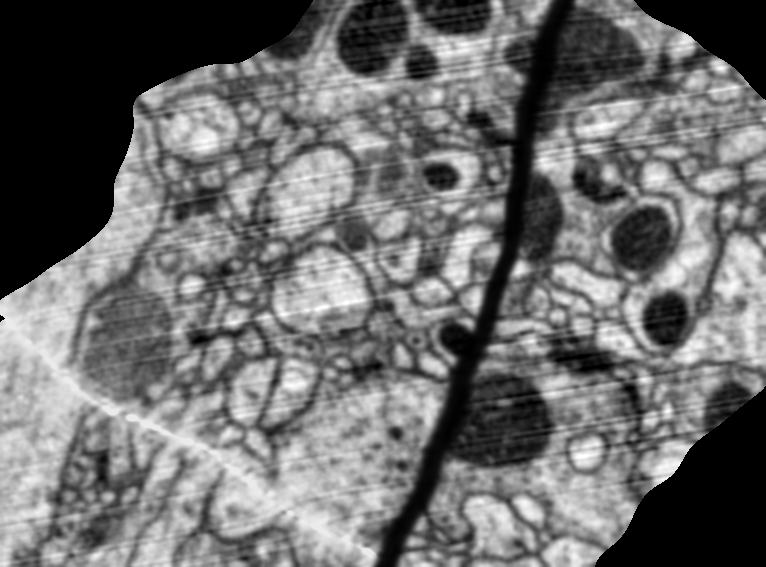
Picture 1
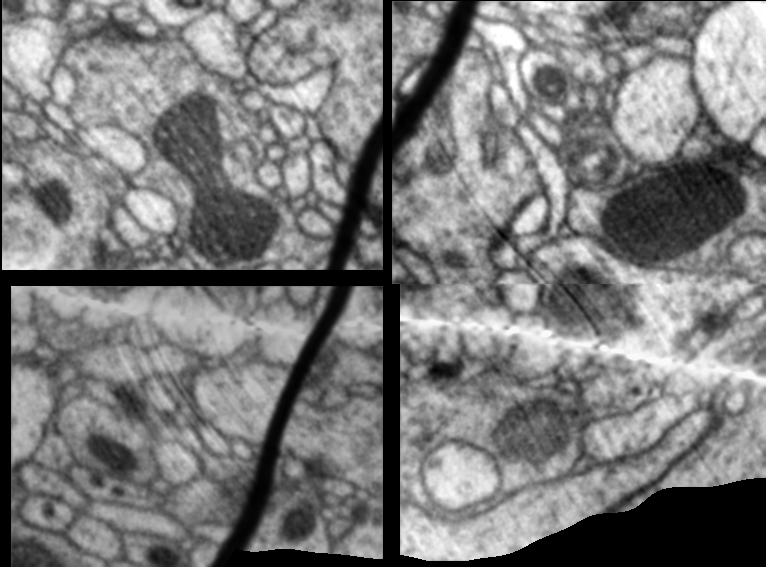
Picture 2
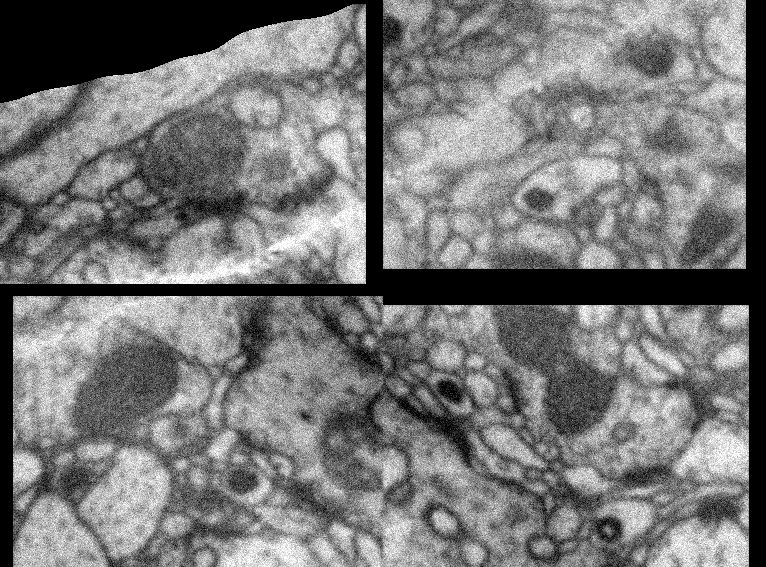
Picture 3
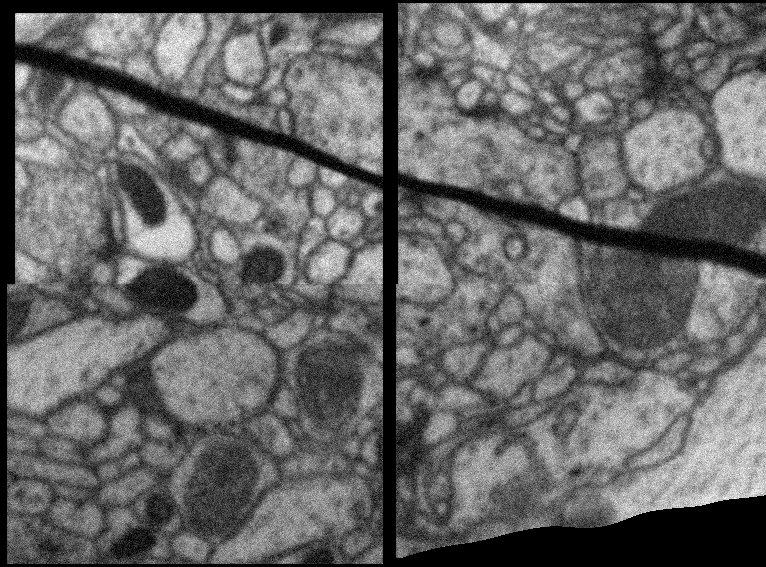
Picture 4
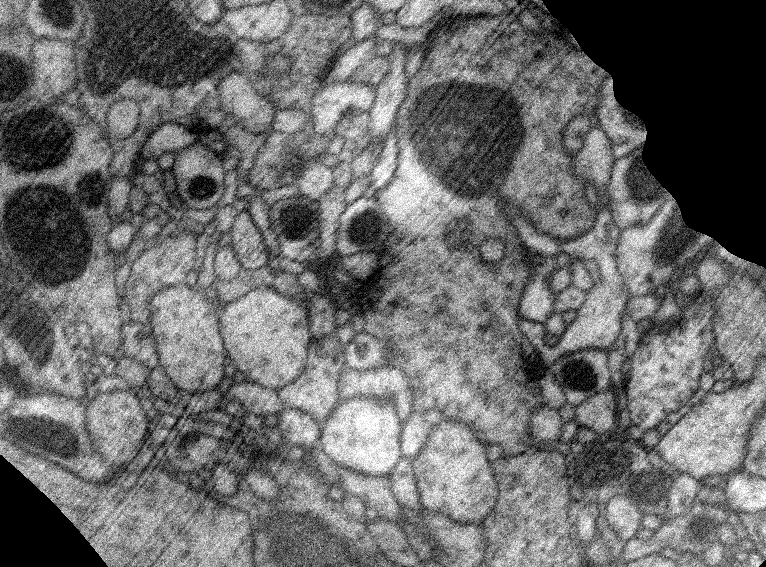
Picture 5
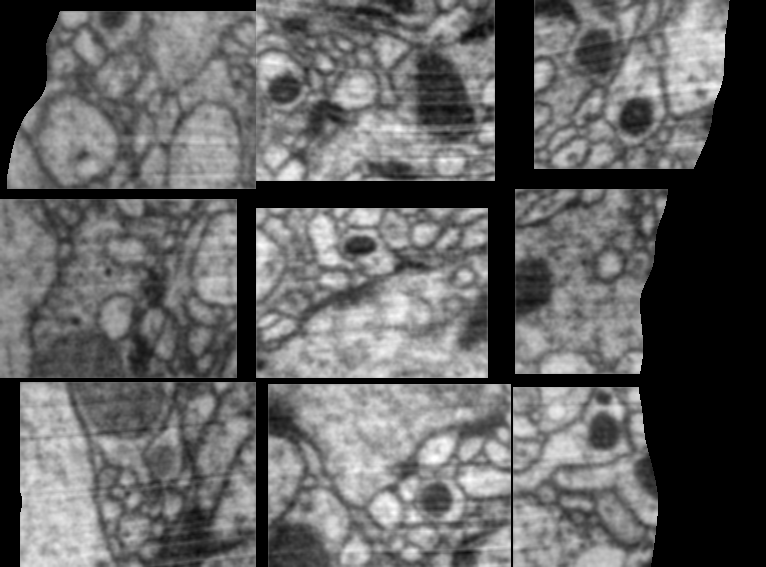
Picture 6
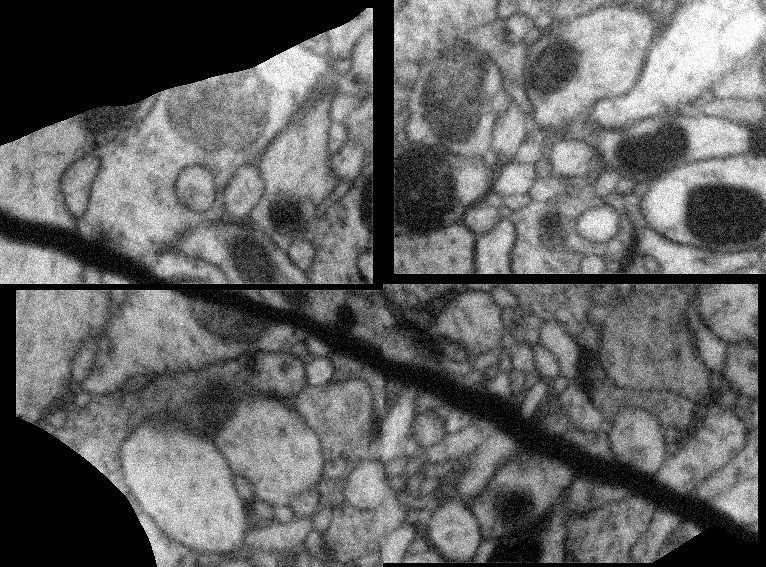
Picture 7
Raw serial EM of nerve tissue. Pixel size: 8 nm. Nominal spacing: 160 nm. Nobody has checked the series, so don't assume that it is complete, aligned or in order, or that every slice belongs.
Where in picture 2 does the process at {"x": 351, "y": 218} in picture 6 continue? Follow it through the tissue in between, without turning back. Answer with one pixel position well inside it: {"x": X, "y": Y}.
{"x": 297, "y": 171}

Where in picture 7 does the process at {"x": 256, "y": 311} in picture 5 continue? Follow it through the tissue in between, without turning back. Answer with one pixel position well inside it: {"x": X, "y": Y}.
{"x": 425, "y": 267}

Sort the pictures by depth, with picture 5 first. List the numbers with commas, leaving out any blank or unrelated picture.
5, 1, 6, 3, 2, 4, 7

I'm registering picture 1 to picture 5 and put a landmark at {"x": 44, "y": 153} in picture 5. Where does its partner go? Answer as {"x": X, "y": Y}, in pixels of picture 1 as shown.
{"x": 453, "y": 18}

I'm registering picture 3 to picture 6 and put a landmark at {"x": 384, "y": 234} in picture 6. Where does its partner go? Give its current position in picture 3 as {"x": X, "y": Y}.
{"x": 479, "y": 407}

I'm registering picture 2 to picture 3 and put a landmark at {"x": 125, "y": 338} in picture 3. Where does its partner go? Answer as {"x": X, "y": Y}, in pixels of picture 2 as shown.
{"x": 672, "y": 264}

